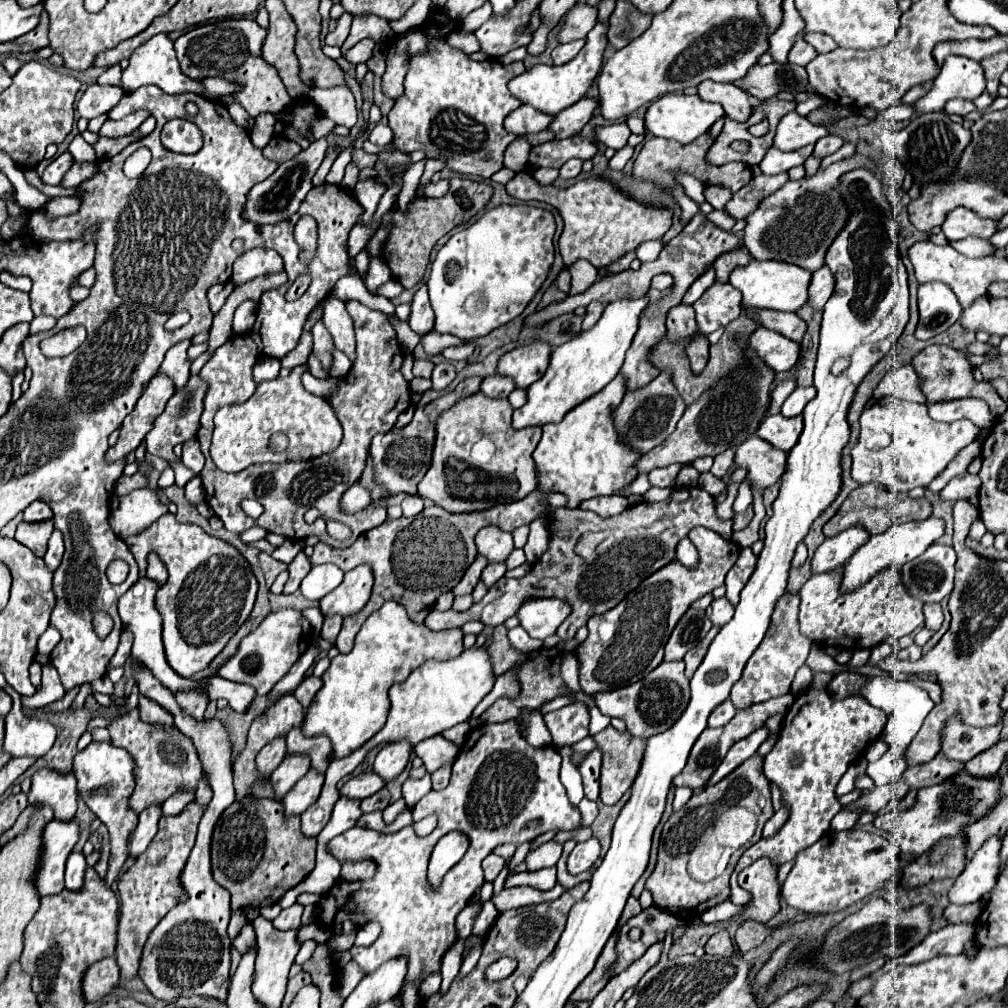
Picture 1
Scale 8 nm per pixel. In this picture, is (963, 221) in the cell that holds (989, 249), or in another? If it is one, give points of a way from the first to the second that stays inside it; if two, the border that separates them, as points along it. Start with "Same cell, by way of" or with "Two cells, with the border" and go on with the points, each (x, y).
Two cells, with the border (950, 241), (962, 240), (963, 238), (968, 238), (972, 235), (978, 236), (980, 237), (980, 239), (989, 239)

